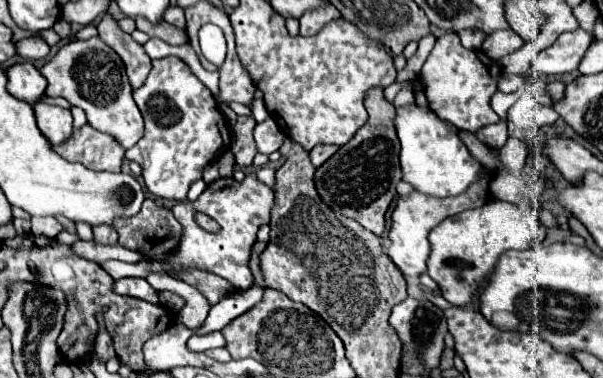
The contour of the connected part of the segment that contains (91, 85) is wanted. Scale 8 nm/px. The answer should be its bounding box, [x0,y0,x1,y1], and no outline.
[42,37,144,149]

